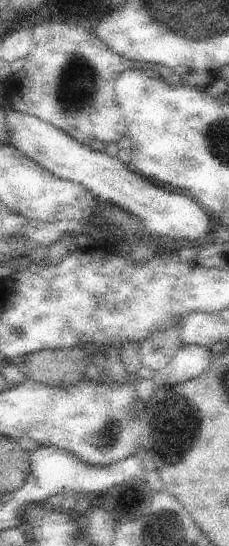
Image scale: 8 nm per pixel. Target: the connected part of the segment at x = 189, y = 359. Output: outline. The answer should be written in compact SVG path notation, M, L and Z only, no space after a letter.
M196 344L183 345L176 357L160 373L160 383L176 385L200 377L212 363L212 353L207 347Z

